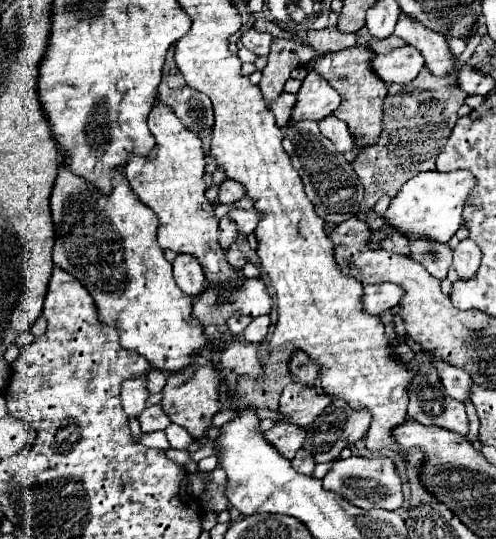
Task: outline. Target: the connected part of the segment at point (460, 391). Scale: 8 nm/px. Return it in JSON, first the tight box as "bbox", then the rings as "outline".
{"bbox":[434,361,472,403],"outline":[[[434,361],[434,363],[436,363],[436,369],[438,369],[438,375],[442,379],[442,385],[446,387],[446,393],[452,399],[458,399],[458,401],[466,403],[470,399],[470,389],[472,389],[470,375],[464,369],[452,367],[444,361]]]}

